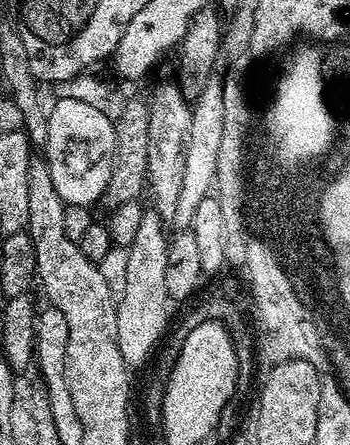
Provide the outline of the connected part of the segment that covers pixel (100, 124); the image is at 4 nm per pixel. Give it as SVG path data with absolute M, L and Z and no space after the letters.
M59 98L55 103L46 119L44 150L48 173L52 173L52 185L56 185L56 193L60 193L63 203L90 207L101 200L114 168L114 151L118 148L115 120L87 102Z

